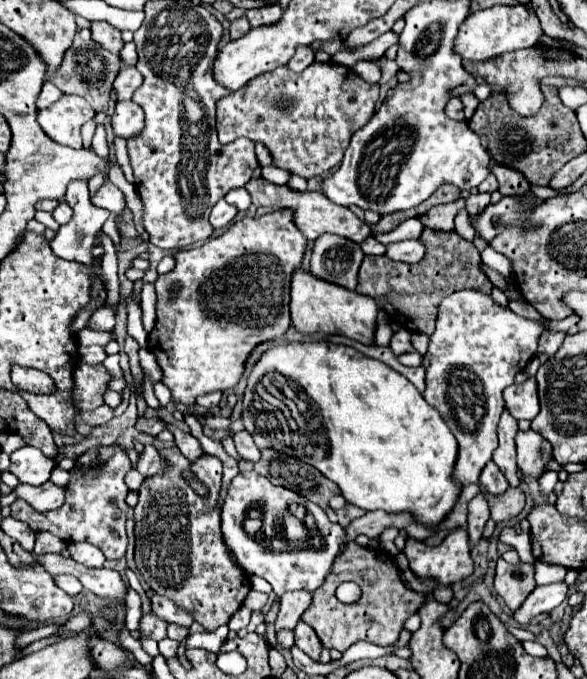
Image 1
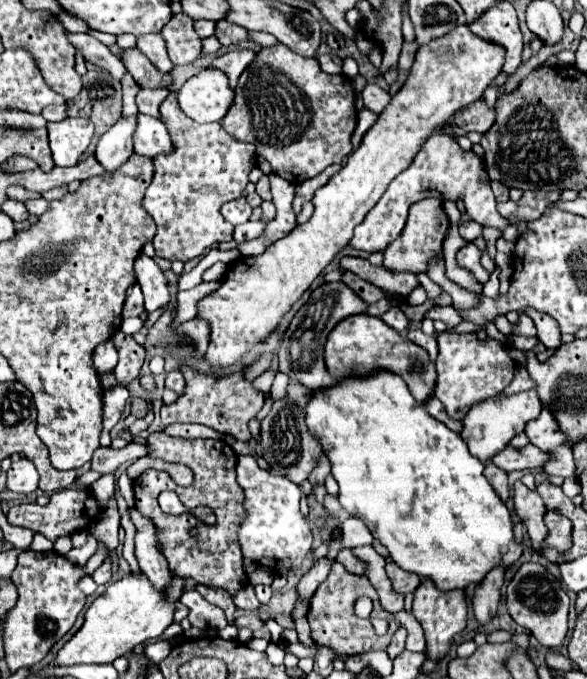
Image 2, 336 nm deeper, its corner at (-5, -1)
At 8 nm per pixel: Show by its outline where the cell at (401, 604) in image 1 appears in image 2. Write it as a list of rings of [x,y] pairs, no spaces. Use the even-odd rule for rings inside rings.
[[[334,563],[330,569],[328,579],[314,591],[312,599],[310,599],[310,609],[308,609],[308,623],[312,629],[312,639],[320,645],[330,645],[334,647],[338,653],[366,653],[366,651],[386,651],[386,647],[390,645],[392,635],[396,633],[396,629],[400,629],[400,623],[394,619],[394,613],[386,611],[380,605],[378,593],[374,591],[372,583],[366,579],[366,575],[354,575],[350,571],[346,571],[346,567],[342,563]],[[358,597],[370,597],[374,603],[374,617],[382,617],[388,621],[388,633],[384,637],[378,637],[374,633],[374,627],[370,623],[370,619],[358,619],[354,615],[354,603]]]

